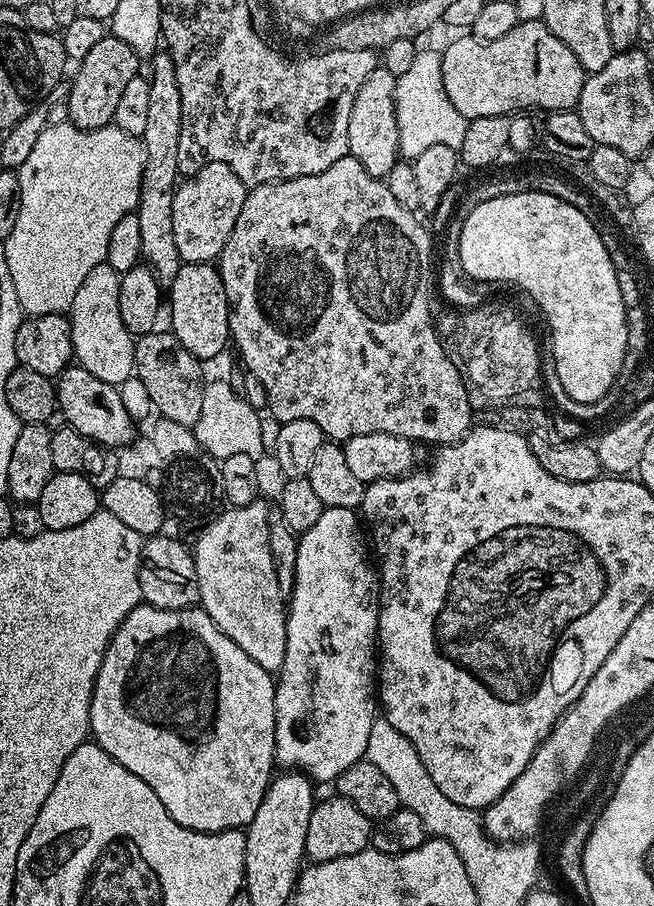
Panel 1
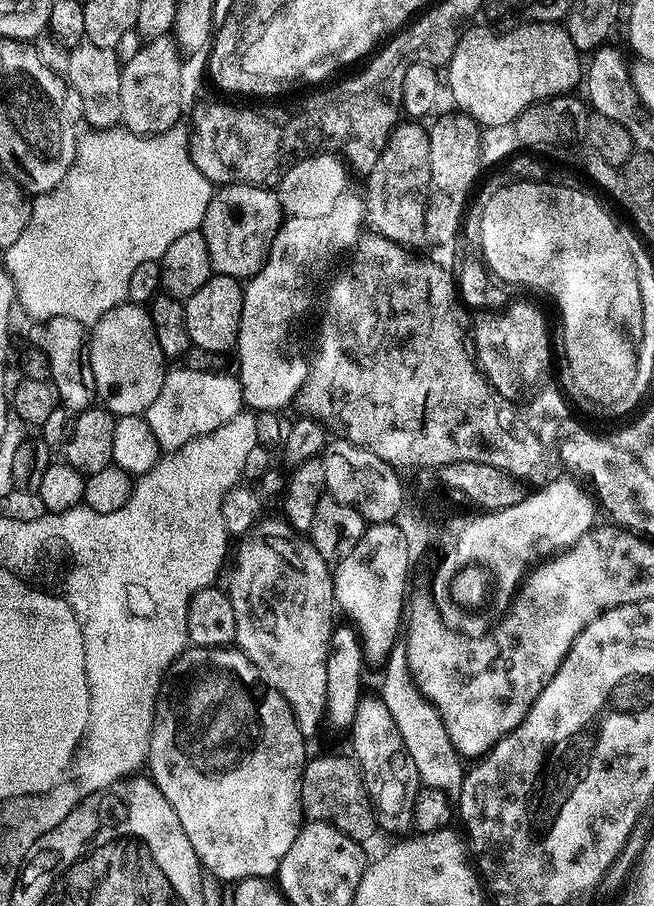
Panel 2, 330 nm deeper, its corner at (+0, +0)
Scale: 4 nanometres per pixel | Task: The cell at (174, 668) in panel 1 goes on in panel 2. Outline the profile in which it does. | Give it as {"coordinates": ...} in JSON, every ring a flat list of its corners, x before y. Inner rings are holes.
{"coordinates":[[195,646,189,647,184,653,177,658,177,660,168,667,163,684,160,686,160,695,156,697,156,718,152,722,152,737,150,738,150,746,148,747,148,758,146,761,147,771,150,773,150,778,158,786,158,790,162,792,166,798,166,802,170,802,170,806,174,808,176,820,182,822,182,830,186,830,186,838,190,840,190,846,196,851,196,856,199,858,201,865,209,873,212,873,221,882,235,882,238,880,245,880,251,876,262,876,265,878,272,878,280,871,280,860,286,854,286,850,290,850,290,846,294,843,294,838,298,838,302,827,302,813,300,810,300,787,302,786,302,774,304,773,304,765,309,759,310,751,306,745,306,738,301,735,298,730,298,722,292,713,292,707,282,698,282,694,278,694,278,690,274,690,269,684,265,684,264,679,260,677,260,671,244,657,243,652,237,650,232,646,225,646,223,648,198,648]]}

